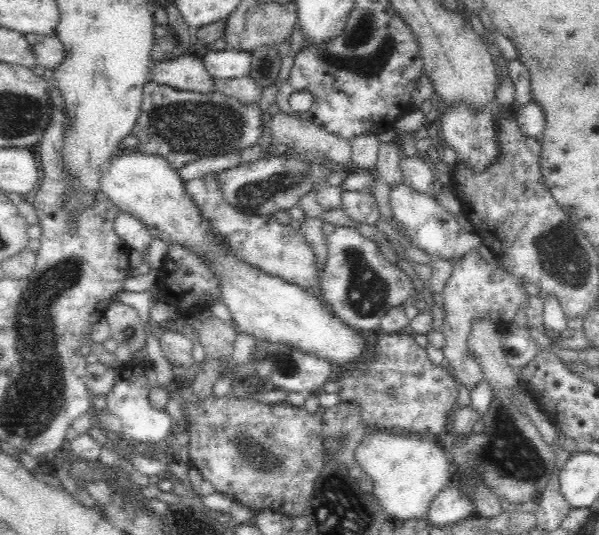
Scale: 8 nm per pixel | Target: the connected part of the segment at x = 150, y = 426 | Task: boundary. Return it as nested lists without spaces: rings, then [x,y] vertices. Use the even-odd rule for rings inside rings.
[[[151,360],[139,364],[128,362],[118,368],[118,378],[105,395],[107,409],[116,414],[122,423],[123,434],[134,442],[153,442],[162,446],[167,436],[175,429],[174,419],[165,411],[152,408],[149,393],[157,382],[155,363]]]

